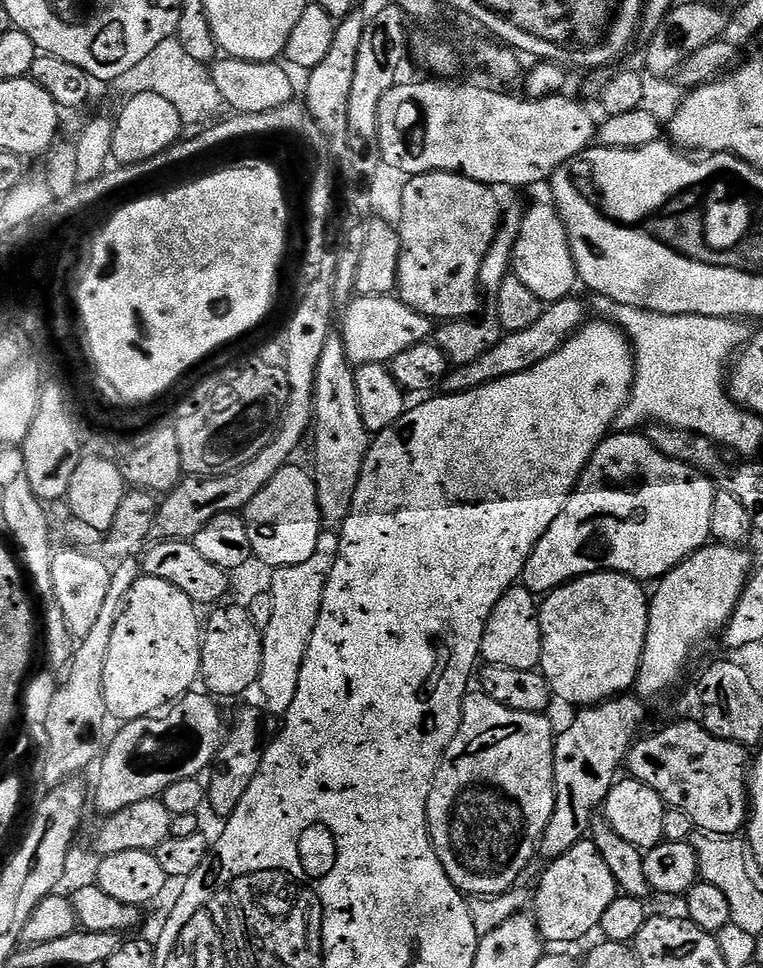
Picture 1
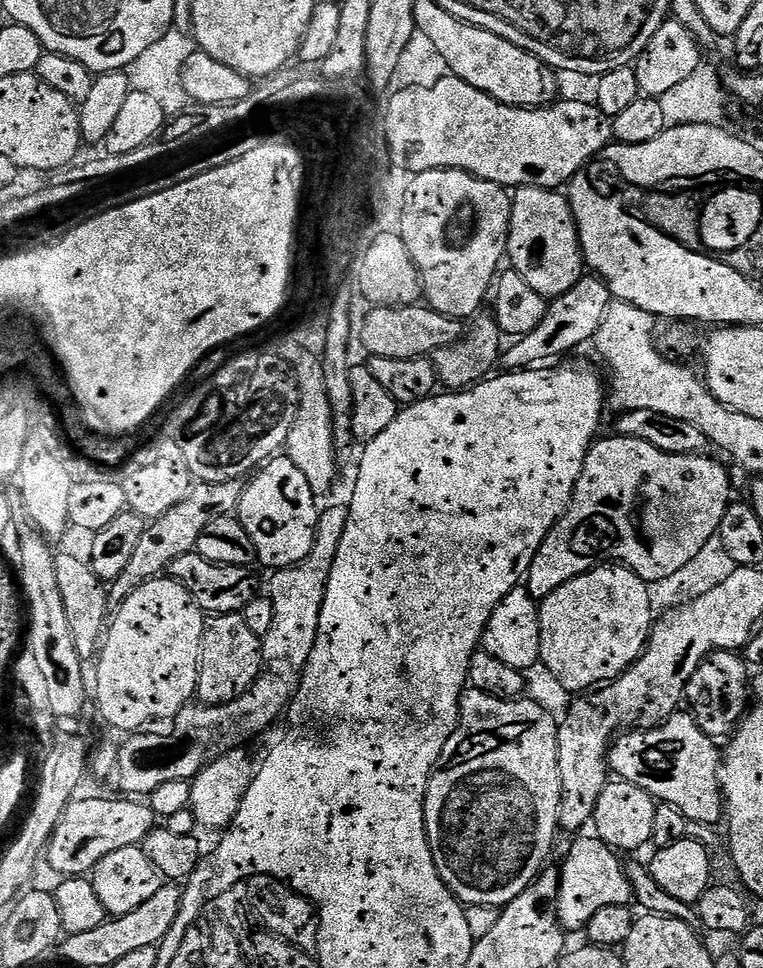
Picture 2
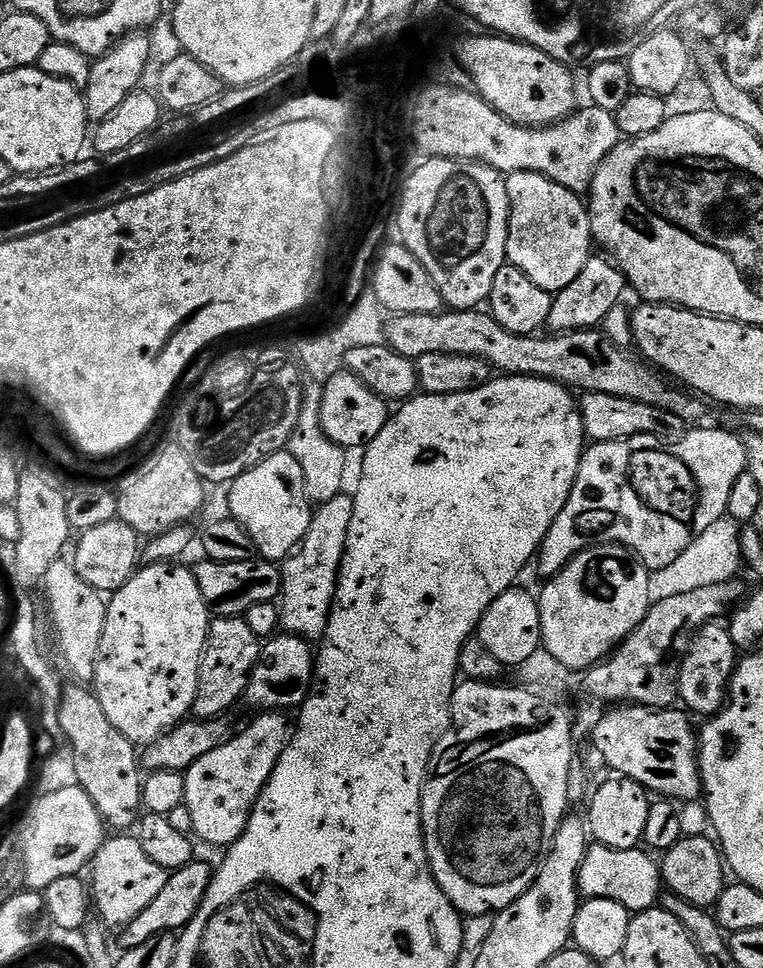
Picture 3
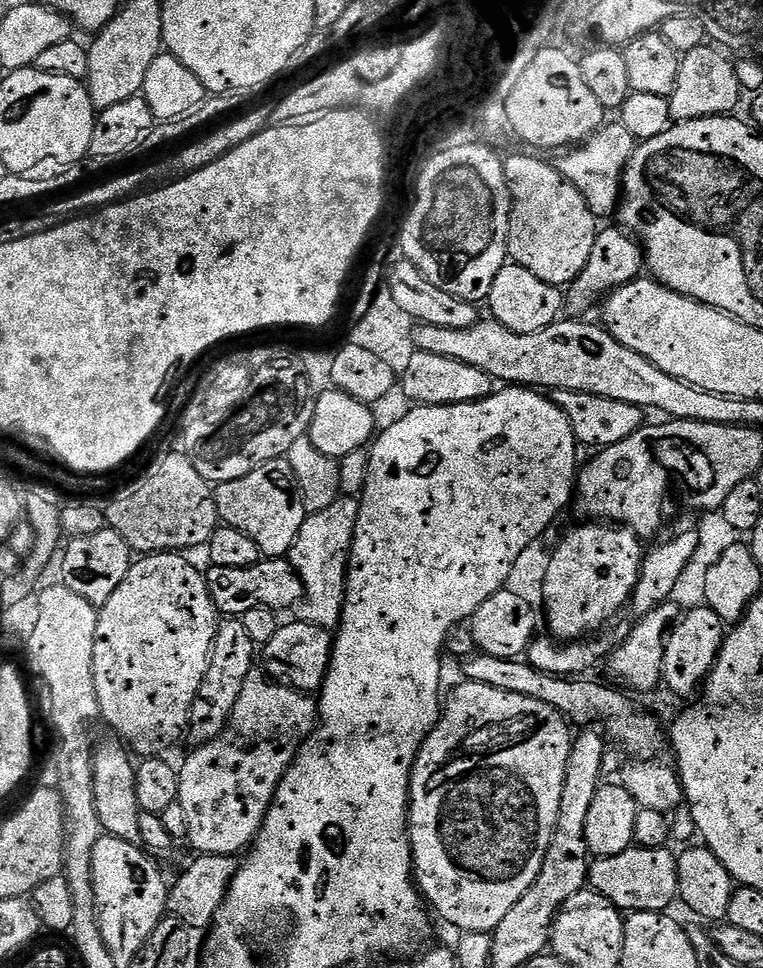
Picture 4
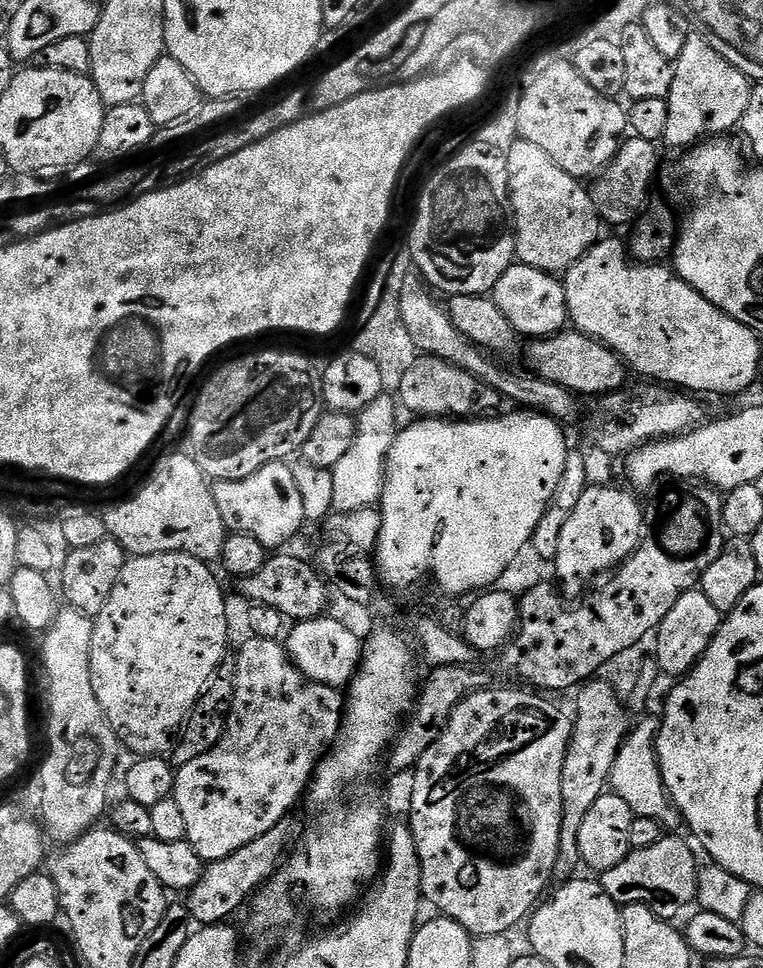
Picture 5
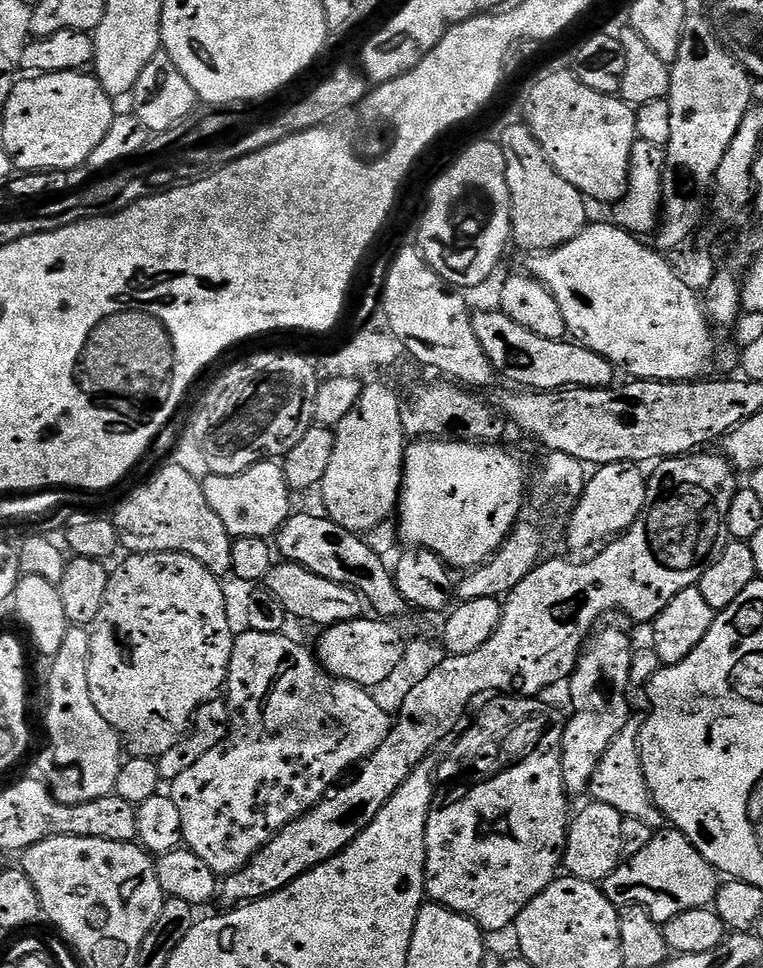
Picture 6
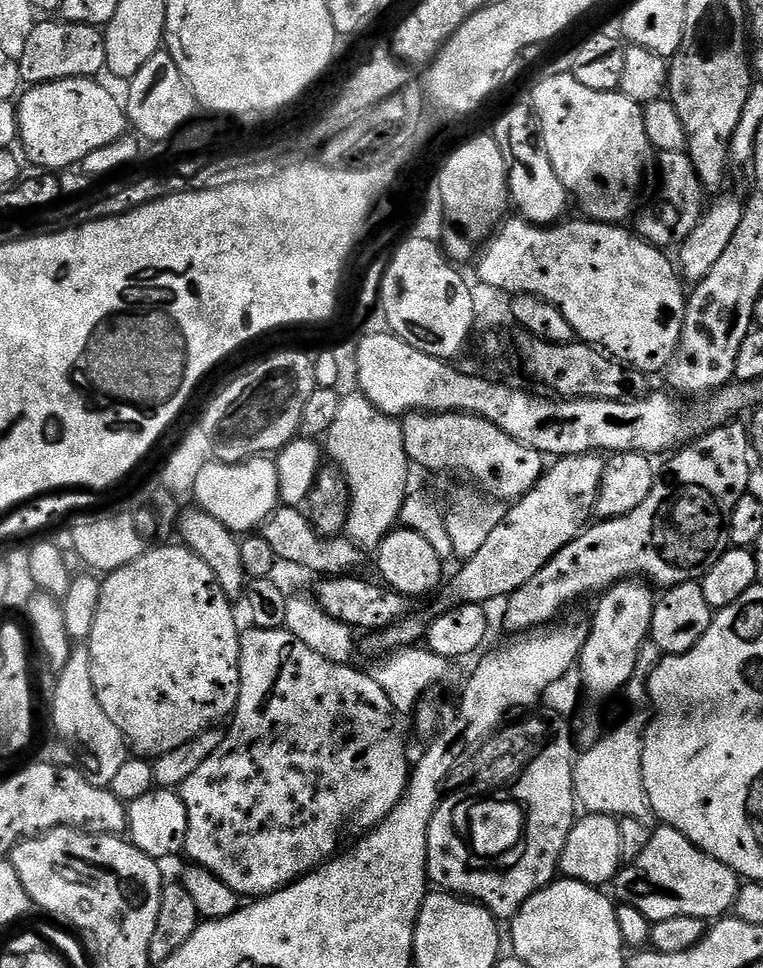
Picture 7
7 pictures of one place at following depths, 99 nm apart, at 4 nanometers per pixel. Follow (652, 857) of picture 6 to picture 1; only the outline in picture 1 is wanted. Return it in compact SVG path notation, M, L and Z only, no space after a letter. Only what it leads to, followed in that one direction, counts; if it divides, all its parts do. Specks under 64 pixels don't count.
M591 838L580 840L547 867L543 869L534 897L540 939L549 945L572 944L592 931L595 933L600 927L602 914L606 914L606 906L610 906L618 895L614 874L610 874L610 866L606 866L602 854L598 854L598 846L594 846Z

